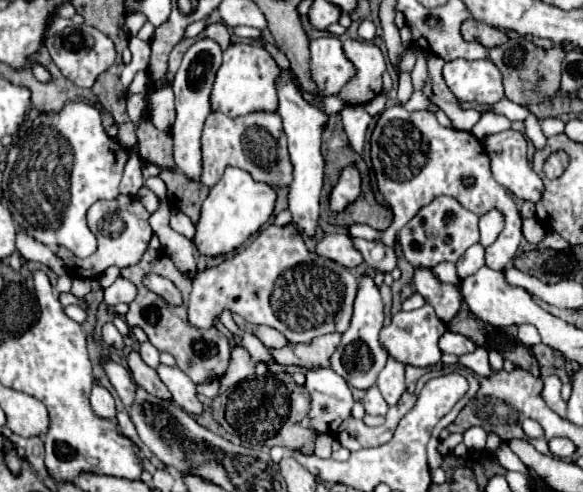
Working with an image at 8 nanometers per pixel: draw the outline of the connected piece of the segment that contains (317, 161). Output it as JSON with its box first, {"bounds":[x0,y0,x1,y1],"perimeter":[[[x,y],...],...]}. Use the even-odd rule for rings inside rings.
{"bounds":[277,71,329,237],"perimeter":[[[281,71],[281,77],[277,81],[279,89],[279,109],[277,113],[283,119],[285,135],[289,139],[289,153],[293,163],[293,183],[289,187],[289,211],[293,215],[293,223],[297,229],[307,235],[315,237],[317,221],[319,221],[319,195],[323,189],[323,155],[321,155],[321,135],[325,121],[329,115],[321,113],[319,109],[311,107],[299,93],[299,89],[291,83],[289,73]]]}

